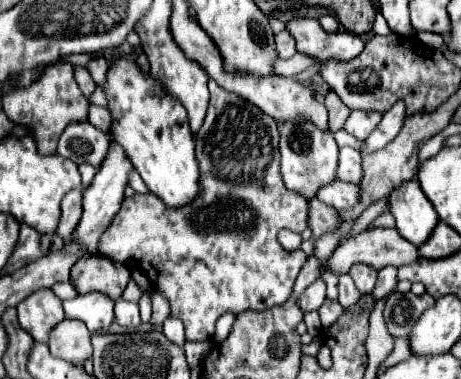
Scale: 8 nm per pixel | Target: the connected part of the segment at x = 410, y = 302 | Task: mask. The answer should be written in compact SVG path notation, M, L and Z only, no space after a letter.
M393 292L383 310L389 334L393 338L407 338L409 332L413 330L413 324L419 320L419 316L433 304L435 298L429 294L415 296L413 292L407 294Z

